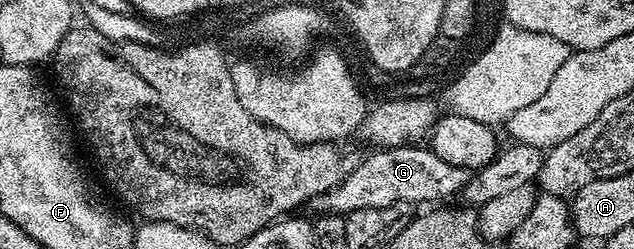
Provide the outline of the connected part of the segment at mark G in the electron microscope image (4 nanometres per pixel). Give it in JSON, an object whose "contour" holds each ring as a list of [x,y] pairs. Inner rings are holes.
{"contour":[[[428,146],[384,148],[371,153],[371,156],[359,159],[335,188],[314,197],[312,208],[315,208],[315,213],[345,214],[372,206],[392,206],[392,202],[430,206],[435,202],[449,201],[446,200],[449,196],[458,196],[472,175],[469,168],[457,168],[444,162],[444,158],[436,158],[436,154]]]}

